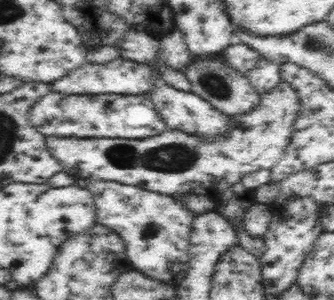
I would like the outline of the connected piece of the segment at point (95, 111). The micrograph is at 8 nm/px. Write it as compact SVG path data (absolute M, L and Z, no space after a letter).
M50 92L36 99L29 113L31 125L43 135L55 137L125 137L147 139L167 130L155 111L154 103L145 95L65 95Z

